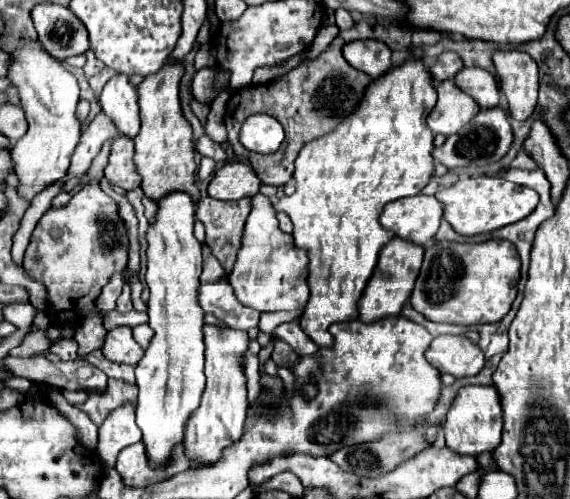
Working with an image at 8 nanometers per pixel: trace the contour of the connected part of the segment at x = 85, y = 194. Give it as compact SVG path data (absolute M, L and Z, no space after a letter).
M91 181L83 185L83 189L75 193L67 205L51 207L39 219L31 235L29 247L25 251L23 269L33 281L45 285L47 301L49 301L49 307L45 313L51 323L79 323L93 311L95 299L99 297L101 289L109 283L111 275L127 269L127 261L129 261L127 251L129 251L127 229L125 229L123 219L119 217L117 203L101 191L97 181Z

